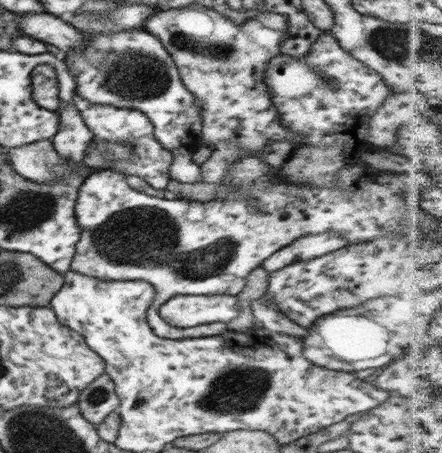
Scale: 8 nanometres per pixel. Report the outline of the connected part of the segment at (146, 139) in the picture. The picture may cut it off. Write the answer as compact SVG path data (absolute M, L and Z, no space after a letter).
M75 93L73 104L80 111L84 124L92 131L92 143L100 141L126 143L131 148L131 158L125 158L125 160L111 160L105 150L88 149L85 154L84 164L90 168L104 166L104 168L111 168L111 170L120 172L123 175L140 176L140 179L148 182L148 185L160 191L168 187L168 184L171 182L170 165L173 161L173 153L160 144L160 141L155 137L155 128L152 122L144 113L138 110L116 108L110 105L96 105L77 93Z

